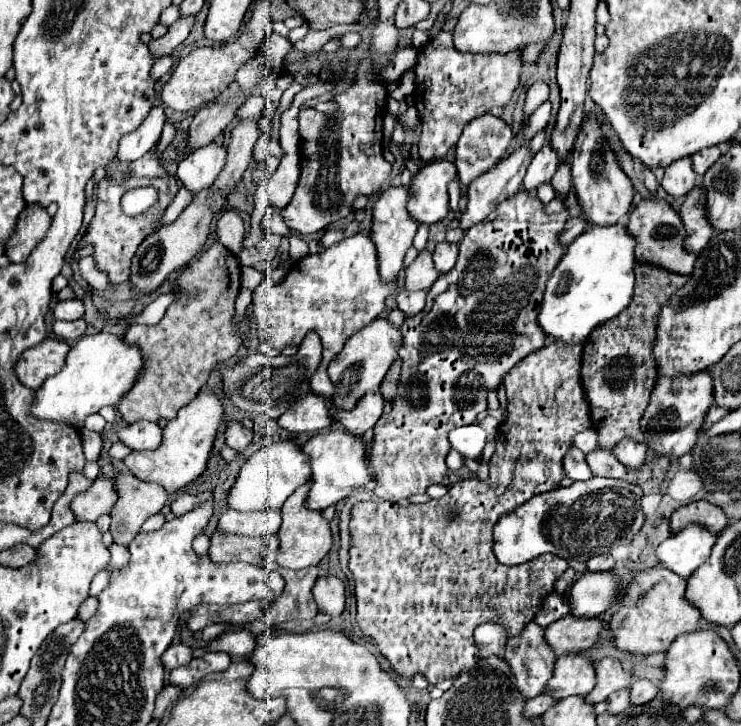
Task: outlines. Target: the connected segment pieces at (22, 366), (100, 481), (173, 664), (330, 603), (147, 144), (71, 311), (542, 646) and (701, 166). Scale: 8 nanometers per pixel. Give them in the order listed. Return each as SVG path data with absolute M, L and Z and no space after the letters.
M46 338L40 346L26 350L18 364L16 374L28 388L40 388L46 378L64 368L70 346L60 338Z
M98 476L94 484L72 502L76 518L82 522L96 522L102 514L108 514L116 504L116 486L112 476Z
M172 644L164 654L162 654L162 664L168 670L174 670L178 666L184 666L192 660L192 648L186 644Z
M322 576L312 588L318 608L330 616L340 616L344 610L344 582L336 576Z
M150 112L148 118L144 118L144 122L136 130L132 130L132 134L126 134L120 140L118 160L132 162L142 158L158 142L164 122L166 122L164 112Z
M64 300L56 304L54 316L56 320L80 320L84 316L84 306L76 300Z
M530 622L520 636L506 644L504 658L510 662L518 690L526 698L534 698L544 692L548 678L552 678L556 654L544 638L544 628Z
M710 146L710 148L704 148L704 150L696 152L696 154L692 154L690 158L692 158L692 168L694 168L694 172L696 172L698 176L706 174L706 172L710 170L710 166L712 166L720 156L722 156L722 152L720 152L718 146Z

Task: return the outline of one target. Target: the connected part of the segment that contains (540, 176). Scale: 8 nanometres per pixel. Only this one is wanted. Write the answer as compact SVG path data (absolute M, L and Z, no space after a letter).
M546 142L540 152L532 158L530 166L528 166L528 172L524 176L524 188L526 190L534 190L536 186L552 180L556 168L558 168L558 154L556 150L552 150L552 144Z

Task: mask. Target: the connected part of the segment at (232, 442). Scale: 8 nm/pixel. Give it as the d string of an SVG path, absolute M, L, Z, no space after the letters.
M228 422L226 444L230 448L234 448L236 452L244 452L252 444L252 438L254 438L252 430L246 430L240 422Z

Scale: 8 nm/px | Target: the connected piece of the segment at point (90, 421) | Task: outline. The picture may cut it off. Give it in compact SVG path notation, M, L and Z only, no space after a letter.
M92 414L92 416L88 416L88 418L84 420L84 428L86 428L86 430L102 432L104 426L106 426L106 422L104 422L104 418L102 418L100 414Z

